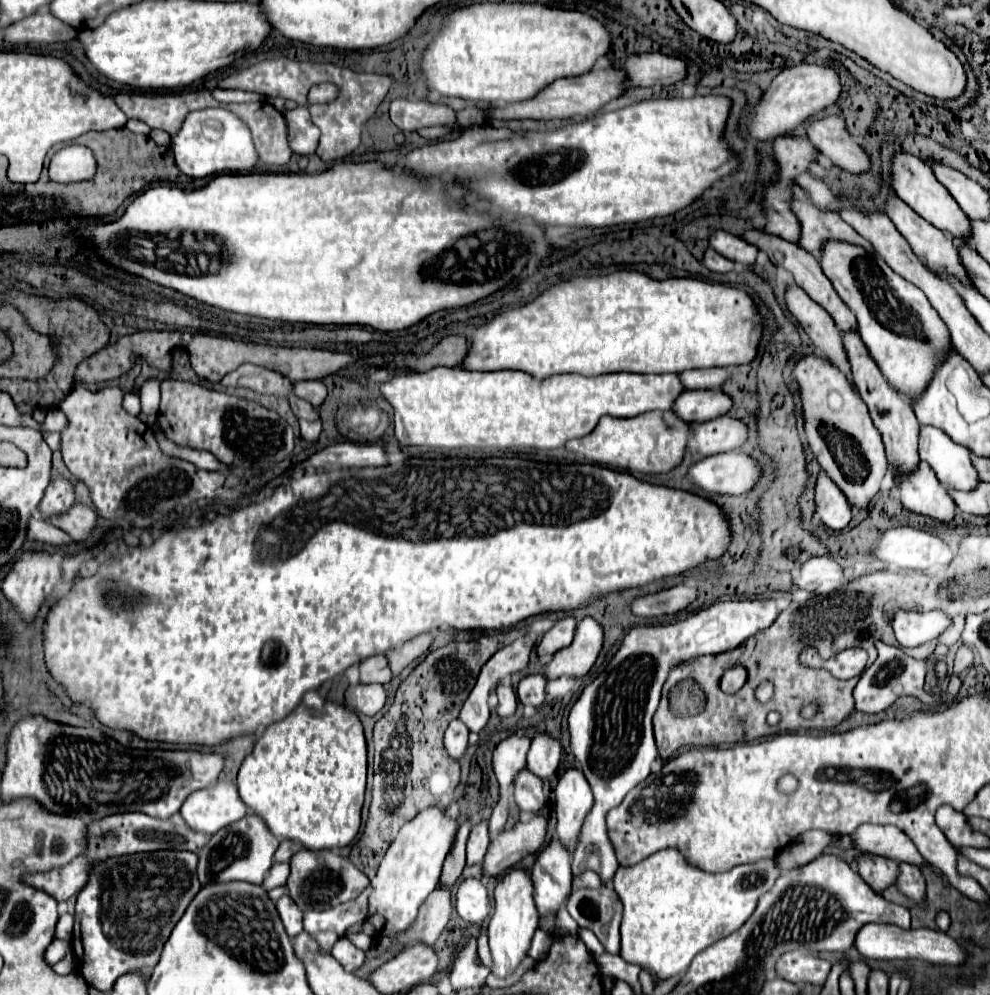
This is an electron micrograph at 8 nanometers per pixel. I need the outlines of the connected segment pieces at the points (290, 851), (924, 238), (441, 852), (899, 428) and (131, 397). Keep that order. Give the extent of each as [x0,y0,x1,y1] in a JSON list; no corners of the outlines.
[[275,839,303,863],[885,195,971,283],[367,807,457,937],[841,329,919,471],[123,393,141,415]]

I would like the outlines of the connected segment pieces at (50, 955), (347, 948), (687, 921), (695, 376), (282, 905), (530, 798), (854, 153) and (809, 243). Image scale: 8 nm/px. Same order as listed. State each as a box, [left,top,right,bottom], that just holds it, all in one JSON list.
[[45,939,71,965],[331,937,365,973],[613,849,783,979],[679,369,729,389],[275,897,303,937],[515,769,547,813],[807,117,869,173],[791,197,869,259]]

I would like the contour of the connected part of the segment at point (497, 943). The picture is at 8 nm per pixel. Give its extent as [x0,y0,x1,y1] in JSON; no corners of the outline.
[487,869,539,977]

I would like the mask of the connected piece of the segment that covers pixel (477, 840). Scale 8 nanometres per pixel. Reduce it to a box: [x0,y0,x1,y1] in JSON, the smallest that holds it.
[467,821,489,865]

